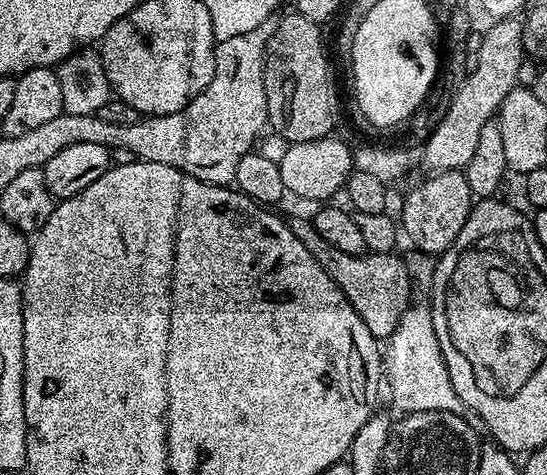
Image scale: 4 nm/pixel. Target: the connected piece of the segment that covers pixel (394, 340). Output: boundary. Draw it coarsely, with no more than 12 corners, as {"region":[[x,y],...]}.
{"region":[[408,306],[385,343],[403,413],[468,414],[430,310]]}

